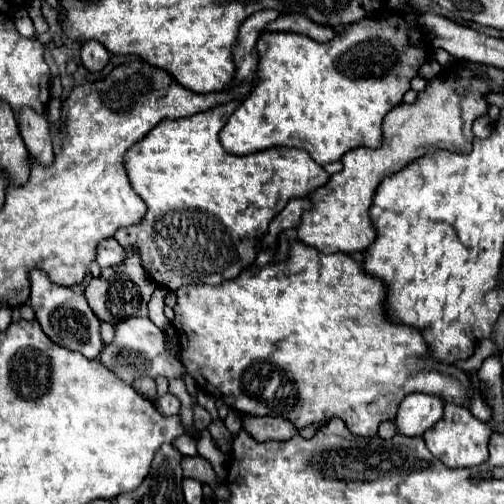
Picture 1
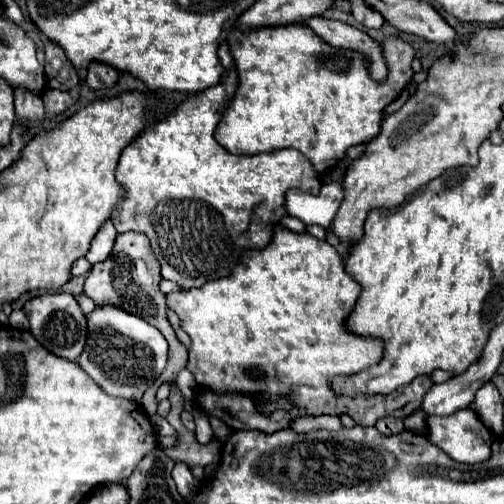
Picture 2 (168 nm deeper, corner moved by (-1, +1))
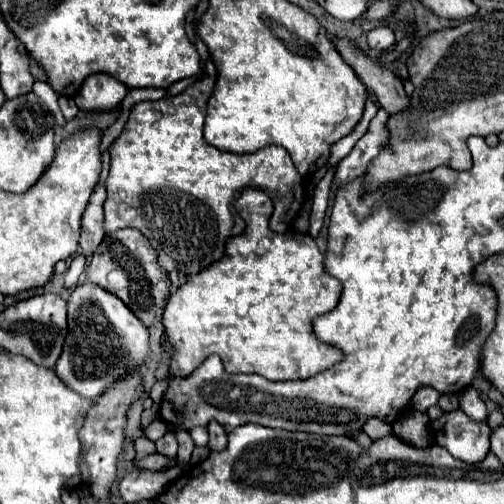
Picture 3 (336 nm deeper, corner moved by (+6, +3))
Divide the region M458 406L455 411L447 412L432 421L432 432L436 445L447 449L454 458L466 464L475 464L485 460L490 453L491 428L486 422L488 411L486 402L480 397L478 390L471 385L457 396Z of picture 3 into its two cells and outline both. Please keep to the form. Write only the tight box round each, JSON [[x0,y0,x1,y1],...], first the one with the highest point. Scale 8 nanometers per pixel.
[[457,385,488,421],[432,408,492,464]]

